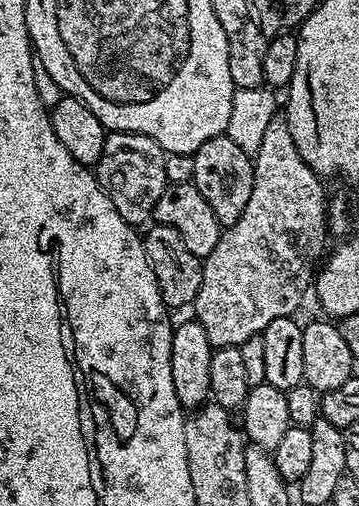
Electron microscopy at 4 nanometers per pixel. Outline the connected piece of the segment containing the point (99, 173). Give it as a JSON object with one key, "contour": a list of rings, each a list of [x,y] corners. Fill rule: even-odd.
{"contour":[[[109,131],[106,134],[103,153],[95,165],[95,174],[97,184],[105,190],[123,221],[142,225],[153,219],[155,205],[159,197],[163,197],[167,186],[164,173],[166,154],[150,135],[136,135],[133,131]]]}

